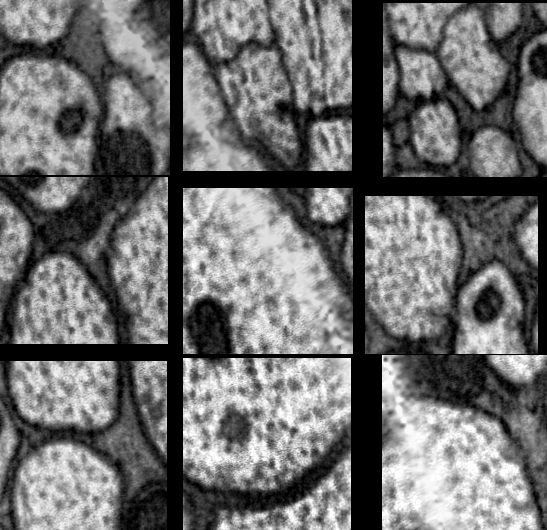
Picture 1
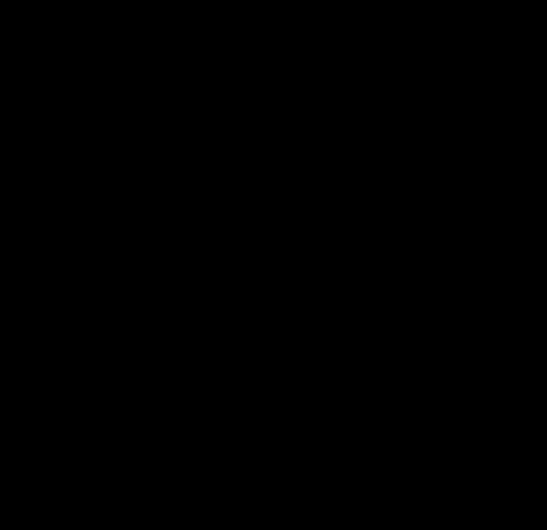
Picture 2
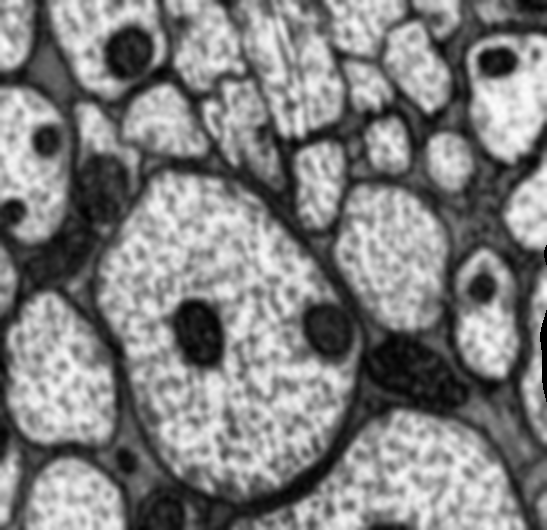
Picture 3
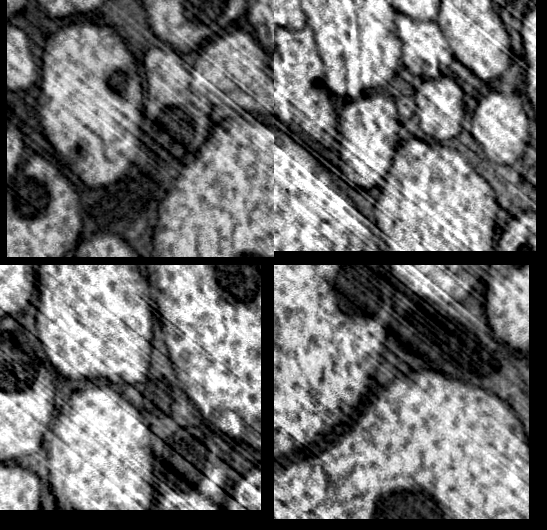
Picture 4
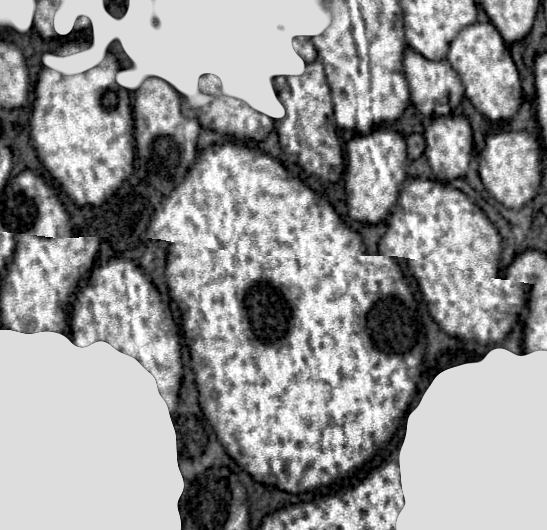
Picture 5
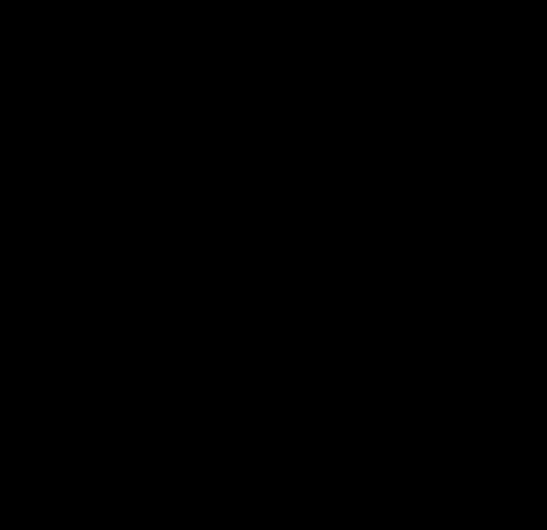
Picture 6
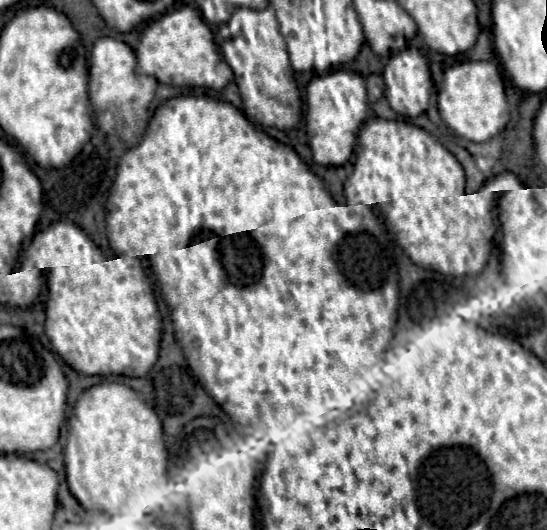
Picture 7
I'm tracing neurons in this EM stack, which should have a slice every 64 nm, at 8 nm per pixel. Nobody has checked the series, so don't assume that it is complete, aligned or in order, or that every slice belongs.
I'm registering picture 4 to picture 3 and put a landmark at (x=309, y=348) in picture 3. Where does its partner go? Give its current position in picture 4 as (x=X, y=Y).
(x=341, y=306)

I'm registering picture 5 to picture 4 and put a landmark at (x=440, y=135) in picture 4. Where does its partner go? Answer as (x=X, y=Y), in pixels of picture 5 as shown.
(x=448, y=173)

